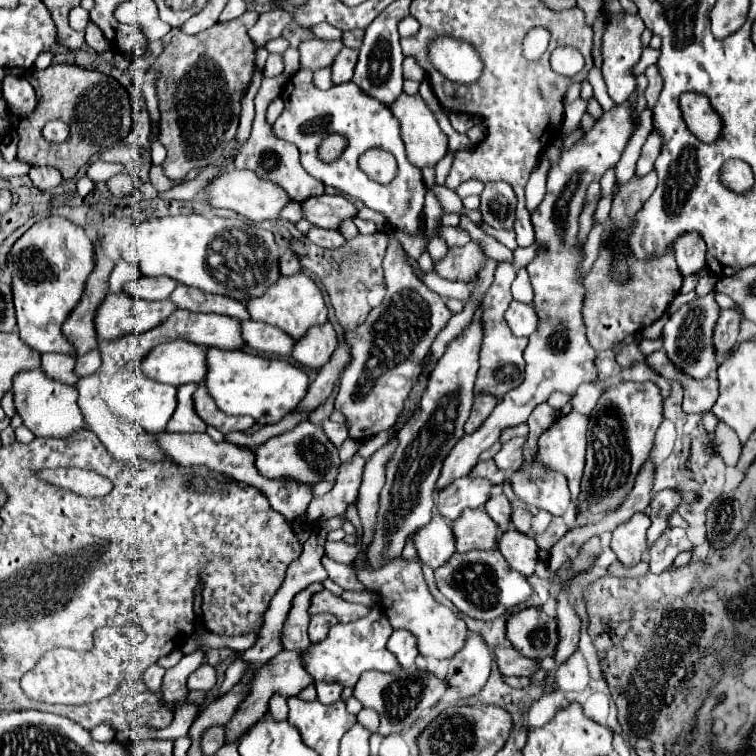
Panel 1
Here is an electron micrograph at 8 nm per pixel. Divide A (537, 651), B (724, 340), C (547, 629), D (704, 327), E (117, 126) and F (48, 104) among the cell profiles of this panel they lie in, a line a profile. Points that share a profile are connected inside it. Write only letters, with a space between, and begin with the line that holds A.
A C
B
D
E F

